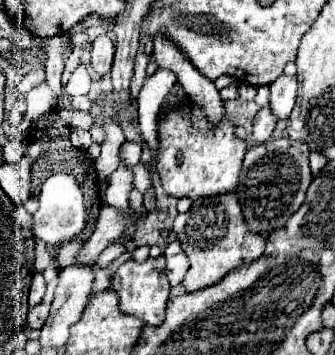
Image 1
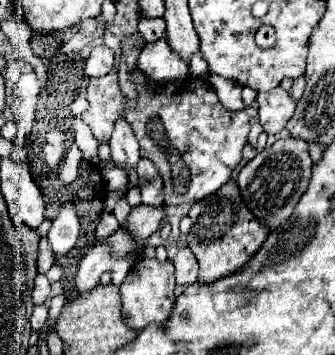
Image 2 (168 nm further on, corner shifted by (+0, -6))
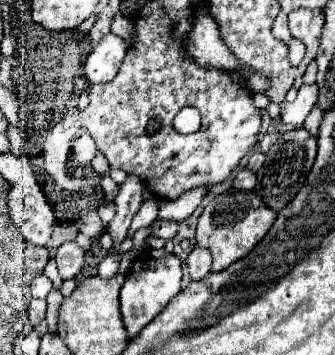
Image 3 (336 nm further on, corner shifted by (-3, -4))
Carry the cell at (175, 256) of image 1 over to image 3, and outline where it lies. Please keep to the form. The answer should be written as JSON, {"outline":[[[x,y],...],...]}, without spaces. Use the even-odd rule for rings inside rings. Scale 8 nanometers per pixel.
{"outline":[[[195,246],[187,256],[187,270],[191,280],[201,280],[205,274],[211,272],[211,252],[207,248]]]}

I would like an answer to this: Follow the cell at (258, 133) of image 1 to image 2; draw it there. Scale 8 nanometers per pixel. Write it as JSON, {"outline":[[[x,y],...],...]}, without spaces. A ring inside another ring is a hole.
{"outline":[[[280,86],[270,92],[258,92],[256,102],[258,102],[258,120],[268,136],[278,134],[286,126],[296,106],[296,102],[290,100],[290,94]]]}

